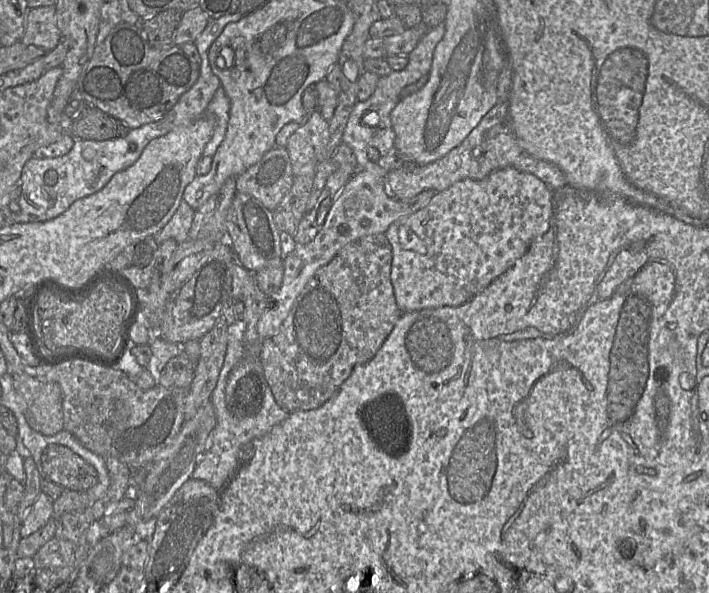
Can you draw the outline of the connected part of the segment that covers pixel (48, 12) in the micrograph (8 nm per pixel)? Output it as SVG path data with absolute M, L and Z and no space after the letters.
M55 5L28 10L25 32L20 40L23 44L35 45L50 52L61 40L61 32L56 23Z

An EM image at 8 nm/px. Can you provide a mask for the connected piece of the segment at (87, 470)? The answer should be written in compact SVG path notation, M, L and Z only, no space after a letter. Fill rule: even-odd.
M49 445L41 455L42 478L64 490L87 491L97 482L96 469L66 446Z

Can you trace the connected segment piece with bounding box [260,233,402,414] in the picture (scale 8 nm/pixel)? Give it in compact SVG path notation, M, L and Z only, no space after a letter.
M384 233L367 235L350 242L344 246L328 264L316 271L295 300L289 314L283 321L279 332L263 339L260 360L264 375L275 401L287 413L291 414L319 408L337 394L341 385L351 375L356 366L369 362L376 355L402 315L394 296L391 281L391 264L392 248Z

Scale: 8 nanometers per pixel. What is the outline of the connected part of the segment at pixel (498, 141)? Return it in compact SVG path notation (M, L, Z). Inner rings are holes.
M499 102L484 115L464 141L447 155L426 165L398 162L388 171L386 183L394 198L408 200L424 190L443 191L459 180L481 180L493 171L506 167L533 174L551 189L551 195L552 191L567 185L565 175L557 165L536 158L521 147L508 123L508 103ZM499 124L503 124L503 129L498 135L491 136L490 131Z

